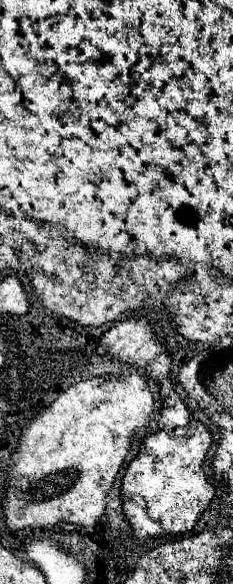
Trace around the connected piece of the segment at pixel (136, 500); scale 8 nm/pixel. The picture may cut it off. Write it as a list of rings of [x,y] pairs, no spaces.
[[[191,419],[173,433],[157,431],[147,435],[139,447],[139,455],[131,461],[123,477],[123,511],[137,539],[157,535],[177,535],[191,531],[199,515],[213,503],[215,487],[211,485],[203,463],[213,443],[211,431],[199,419]]]

